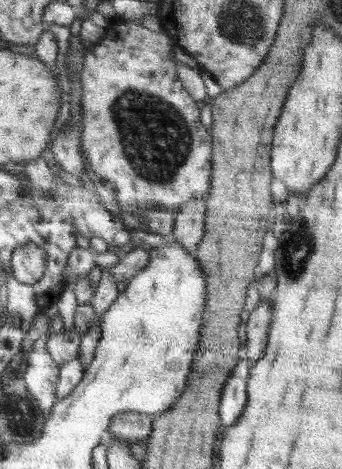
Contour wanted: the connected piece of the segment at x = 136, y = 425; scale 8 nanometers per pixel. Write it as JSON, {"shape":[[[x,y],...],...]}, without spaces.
{"shape":[[[120,413],[114,417],[110,425],[110,437],[112,439],[124,439],[124,441],[144,441],[150,439],[154,431],[154,417],[146,417],[142,413]]]}

